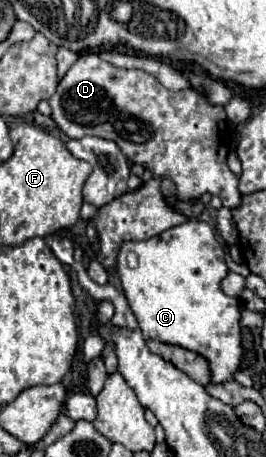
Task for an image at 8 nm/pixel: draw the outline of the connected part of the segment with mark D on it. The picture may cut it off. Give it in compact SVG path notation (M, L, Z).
M88 52L82 54L64 74L56 94L50 98L50 108L52 108L52 118L68 138L98 136L116 142L130 162L138 162L144 168L150 168L154 176L164 176L174 180L180 200L192 200L192 198L200 198L202 194L210 193L220 196L223 206L228 208L238 206L240 202L238 176L234 176L226 164L226 154L228 154L226 112L222 106L208 104L192 88L170 92L144 70L122 70L102 60L98 54Z

